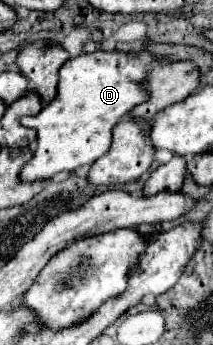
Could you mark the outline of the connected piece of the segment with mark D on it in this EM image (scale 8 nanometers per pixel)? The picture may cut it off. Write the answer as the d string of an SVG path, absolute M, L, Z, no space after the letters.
M96 50L70 58L60 68L60 82L56 98L46 104L40 114L26 116L24 126L36 128L38 140L32 160L22 168L20 178L26 182L50 180L58 172L76 170L78 166L92 164L110 150L112 128L122 116L130 114L134 106L146 102L146 74L156 66L156 56L148 50L136 54L120 50Z

